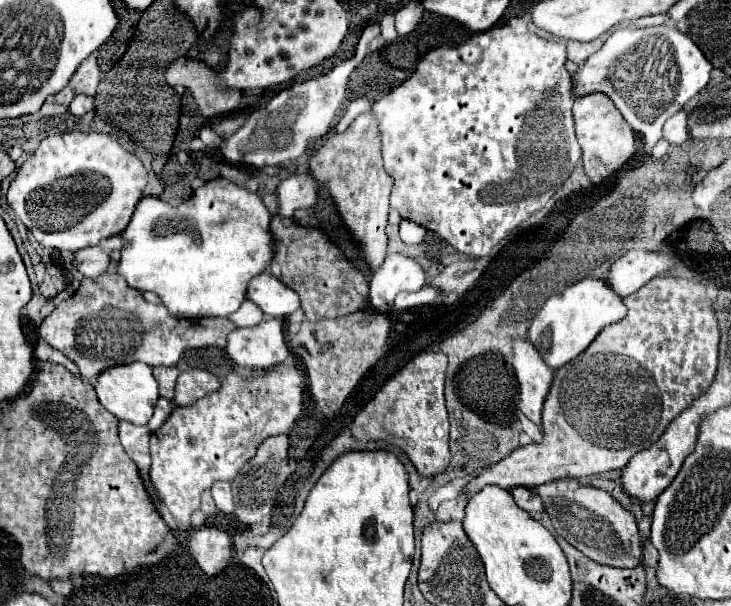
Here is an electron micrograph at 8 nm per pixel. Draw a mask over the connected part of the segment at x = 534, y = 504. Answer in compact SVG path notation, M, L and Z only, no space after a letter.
M515 487L513 491L511 491L511 495L513 495L513 499L515 499L515 503L523 509L523 511L527 511L531 517L535 517L535 519L541 519L541 513L543 513L543 503L541 503L541 499L537 497L537 495L533 495L529 489L525 489L525 487Z

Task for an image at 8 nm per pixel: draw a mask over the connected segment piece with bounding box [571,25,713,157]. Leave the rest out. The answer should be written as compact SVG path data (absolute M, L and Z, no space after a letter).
M669 25L645 27L645 29L625 27L625 29L617 29L605 41L605 45L597 53L593 53L571 75L571 97L583 97L589 93L609 95L609 99L617 105L617 109L621 111L625 121L633 127L633 131L645 137L645 157L649 157L653 145L663 137L663 123L709 83L711 69L713 69L711 63L707 63L699 47L695 47L695 43L687 35L683 35L681 31L675 31Z

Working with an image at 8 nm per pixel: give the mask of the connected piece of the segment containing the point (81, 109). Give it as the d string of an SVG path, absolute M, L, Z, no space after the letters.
M77 95L71 105L69 105L69 113L75 115L75 117L81 117L85 115L87 111L91 111L95 105L93 105L93 97L87 97L87 95Z

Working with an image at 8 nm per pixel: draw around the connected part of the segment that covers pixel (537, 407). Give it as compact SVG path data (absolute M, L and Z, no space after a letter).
M513 339L513 369L519 381L519 409L541 425L541 409L553 383L553 371L527 339Z

